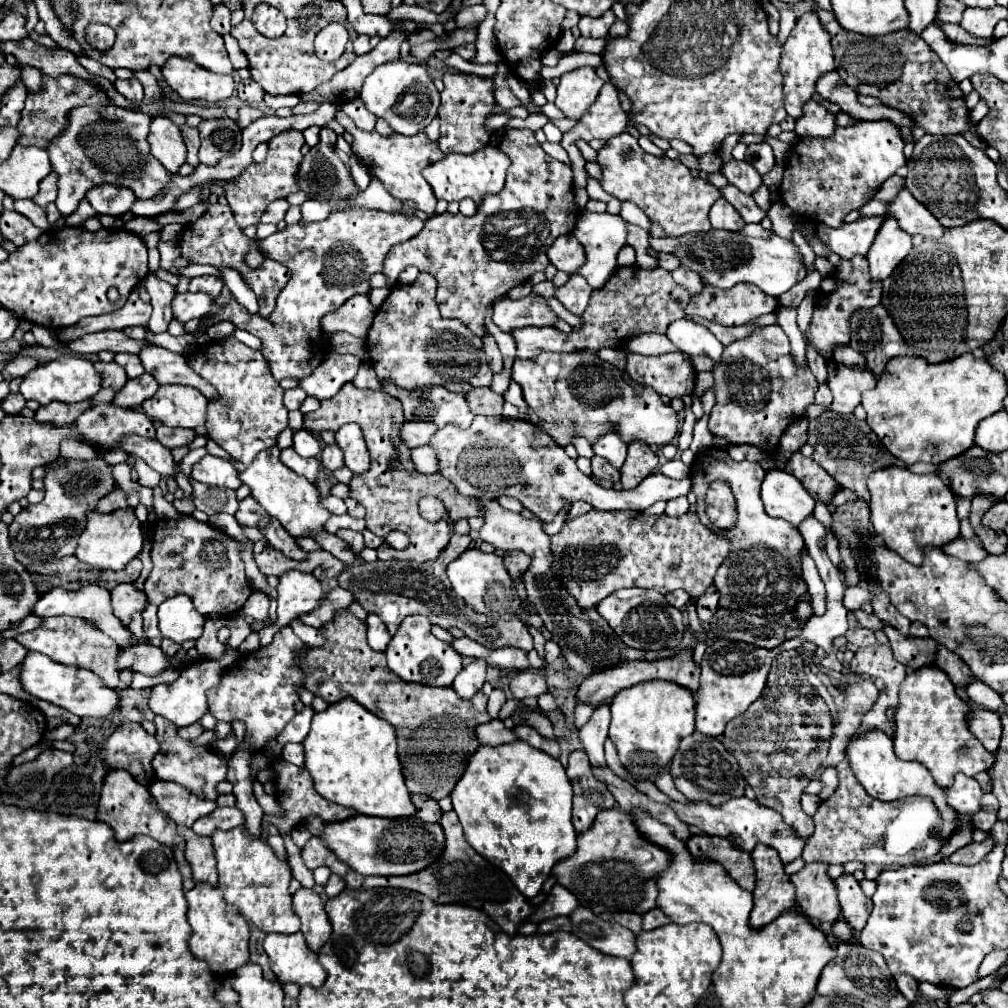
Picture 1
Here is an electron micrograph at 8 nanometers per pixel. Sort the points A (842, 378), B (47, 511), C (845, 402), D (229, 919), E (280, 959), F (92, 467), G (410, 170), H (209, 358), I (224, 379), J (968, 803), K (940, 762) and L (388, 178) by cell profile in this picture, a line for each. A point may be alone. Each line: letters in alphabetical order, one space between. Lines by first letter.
A C
B F
D
E
G L
H I
J
K

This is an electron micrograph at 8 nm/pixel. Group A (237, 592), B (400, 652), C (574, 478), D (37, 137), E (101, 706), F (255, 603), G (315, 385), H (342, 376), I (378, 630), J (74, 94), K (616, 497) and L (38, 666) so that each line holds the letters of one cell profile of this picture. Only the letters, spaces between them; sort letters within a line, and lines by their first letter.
A
B
C K
D J
E L
F
G H
I

